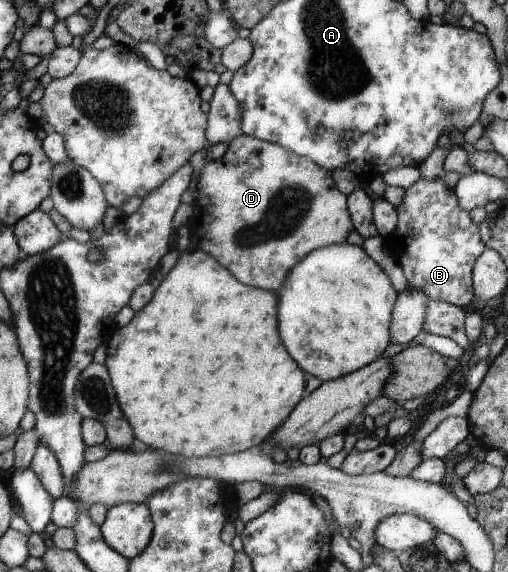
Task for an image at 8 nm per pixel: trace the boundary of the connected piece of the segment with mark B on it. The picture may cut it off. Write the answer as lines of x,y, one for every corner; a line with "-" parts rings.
420,176
406,189
397,211
396,231
383,239
383,245
402,267
410,287
418,289
430,300
448,302
468,310
475,296
473,269
487,245
469,211
458,205
454,188
446,185
444,177
437,180

